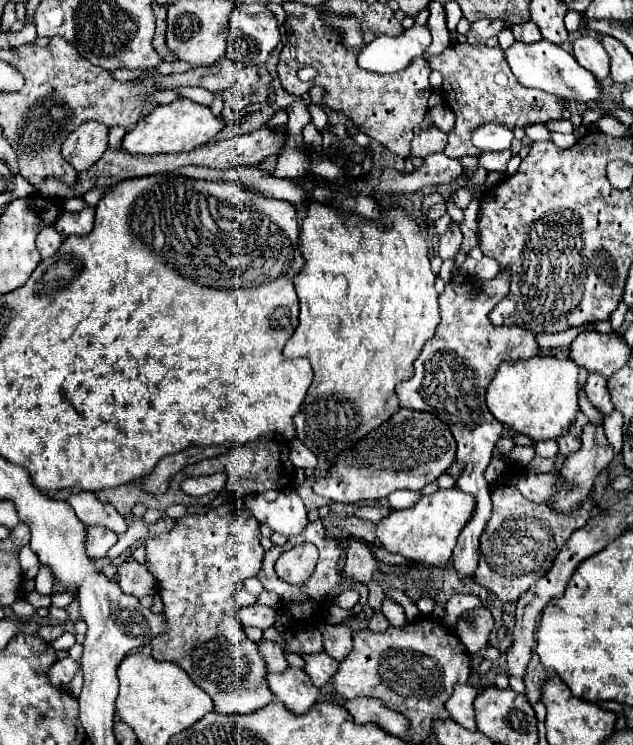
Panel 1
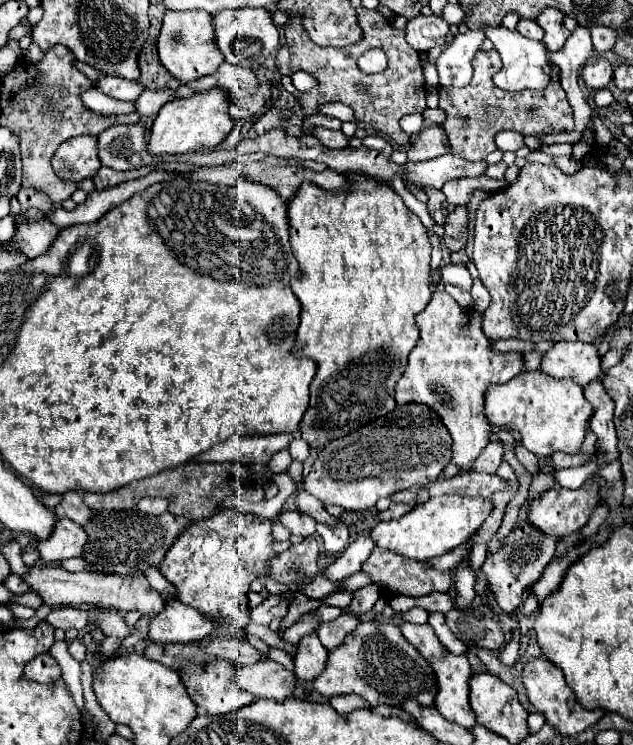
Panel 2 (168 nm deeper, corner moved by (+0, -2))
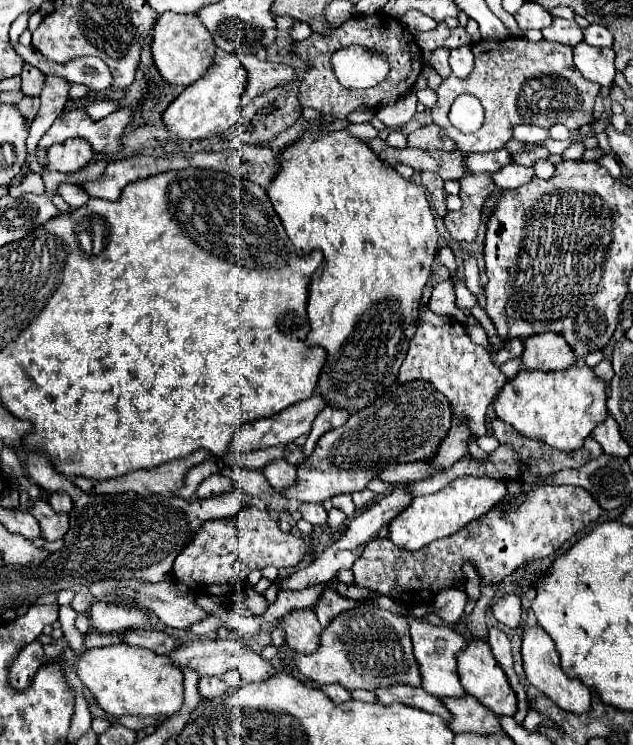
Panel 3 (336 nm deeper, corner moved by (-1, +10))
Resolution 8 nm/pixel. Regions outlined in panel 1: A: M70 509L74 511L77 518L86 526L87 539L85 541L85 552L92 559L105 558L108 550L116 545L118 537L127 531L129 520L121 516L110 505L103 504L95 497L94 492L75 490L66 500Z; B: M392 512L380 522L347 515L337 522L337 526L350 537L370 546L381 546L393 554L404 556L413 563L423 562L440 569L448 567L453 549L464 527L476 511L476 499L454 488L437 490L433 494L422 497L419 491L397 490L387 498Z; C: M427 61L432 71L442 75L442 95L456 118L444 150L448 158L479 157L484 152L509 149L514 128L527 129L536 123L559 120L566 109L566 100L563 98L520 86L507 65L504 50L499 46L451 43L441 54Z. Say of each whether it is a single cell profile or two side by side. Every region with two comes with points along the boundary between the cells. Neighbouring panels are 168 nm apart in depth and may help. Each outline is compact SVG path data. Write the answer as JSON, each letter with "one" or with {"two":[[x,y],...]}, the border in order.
{"A":{"two":[[86,527],[88,525],[99,525],[110,529],[118,536]]},"B":{"two":[[422,497],[409,507],[392,511]]},"C":{"two":[[512,131],[506,125],[498,122],[480,125],[471,134],[471,140],[483,152]]}}

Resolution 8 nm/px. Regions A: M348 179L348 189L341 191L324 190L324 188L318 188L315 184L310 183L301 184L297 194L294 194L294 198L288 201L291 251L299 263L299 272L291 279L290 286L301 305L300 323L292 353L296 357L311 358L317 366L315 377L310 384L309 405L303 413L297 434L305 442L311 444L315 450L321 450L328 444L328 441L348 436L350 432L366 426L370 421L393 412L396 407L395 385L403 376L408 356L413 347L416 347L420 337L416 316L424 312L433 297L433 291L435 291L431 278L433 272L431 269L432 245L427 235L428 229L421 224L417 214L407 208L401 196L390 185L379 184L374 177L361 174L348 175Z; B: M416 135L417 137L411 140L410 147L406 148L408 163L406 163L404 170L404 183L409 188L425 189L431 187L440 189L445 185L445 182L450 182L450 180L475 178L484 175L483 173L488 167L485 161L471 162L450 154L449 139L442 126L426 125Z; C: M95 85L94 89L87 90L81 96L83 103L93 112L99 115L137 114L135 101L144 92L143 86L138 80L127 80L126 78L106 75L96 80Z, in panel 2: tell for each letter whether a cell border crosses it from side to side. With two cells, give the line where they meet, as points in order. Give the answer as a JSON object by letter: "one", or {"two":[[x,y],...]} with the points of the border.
{"A":"one","B":{"two":[[449,153],[416,162],[408,161]]},"C":{"two":[[94,88],[119,99],[134,101]]}}

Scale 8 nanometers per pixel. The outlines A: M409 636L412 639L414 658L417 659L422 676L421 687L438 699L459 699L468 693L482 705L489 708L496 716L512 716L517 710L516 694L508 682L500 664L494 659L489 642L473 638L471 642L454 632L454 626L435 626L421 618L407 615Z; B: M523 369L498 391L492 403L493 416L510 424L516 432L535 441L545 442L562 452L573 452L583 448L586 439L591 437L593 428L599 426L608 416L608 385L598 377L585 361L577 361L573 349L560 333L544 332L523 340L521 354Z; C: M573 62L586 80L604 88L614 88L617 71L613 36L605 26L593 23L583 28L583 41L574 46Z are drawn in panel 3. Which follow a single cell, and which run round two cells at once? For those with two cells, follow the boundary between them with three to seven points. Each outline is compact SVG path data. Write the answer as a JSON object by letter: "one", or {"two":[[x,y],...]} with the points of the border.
{"A":{"two":[[467,642],[455,656],[459,682],[466,692]]},"B":{"two":[[578,362],[556,371],[523,369]]},"C":{"two":[[582,41],[595,47],[612,47]]}}

